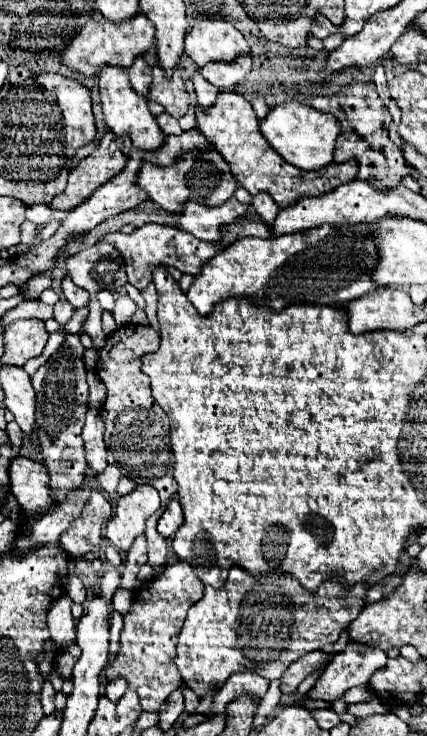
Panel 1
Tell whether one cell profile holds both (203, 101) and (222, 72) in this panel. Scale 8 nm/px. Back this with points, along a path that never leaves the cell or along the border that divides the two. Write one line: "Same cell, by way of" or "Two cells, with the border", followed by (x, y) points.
Two cells, with the border (201, 68), (201, 74), (204, 76), (204, 79), (212, 83), (213, 86), (219, 87), (221, 90)

